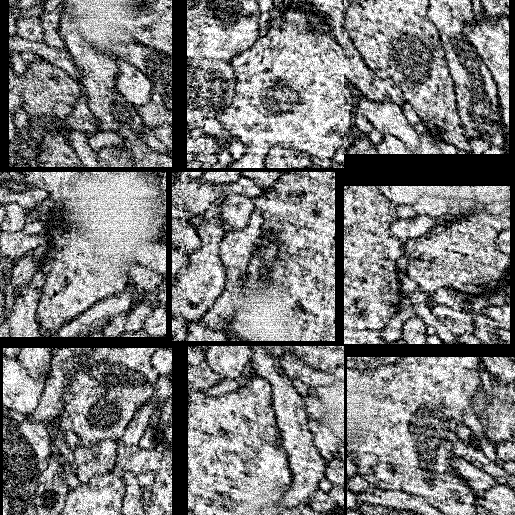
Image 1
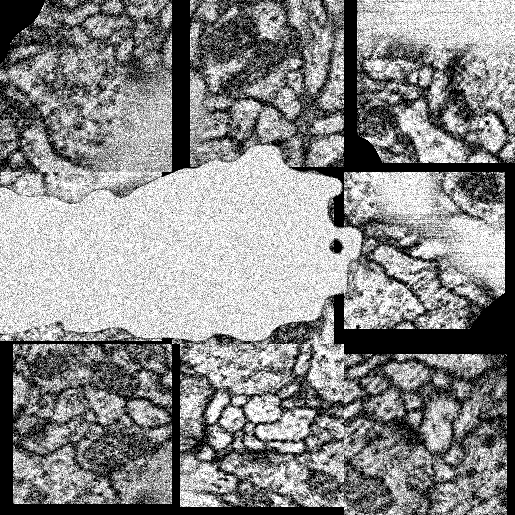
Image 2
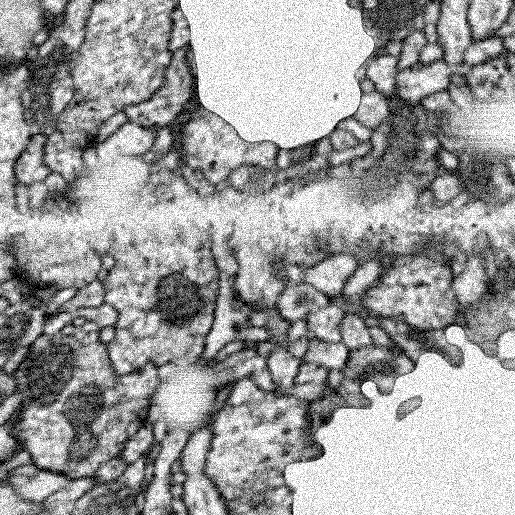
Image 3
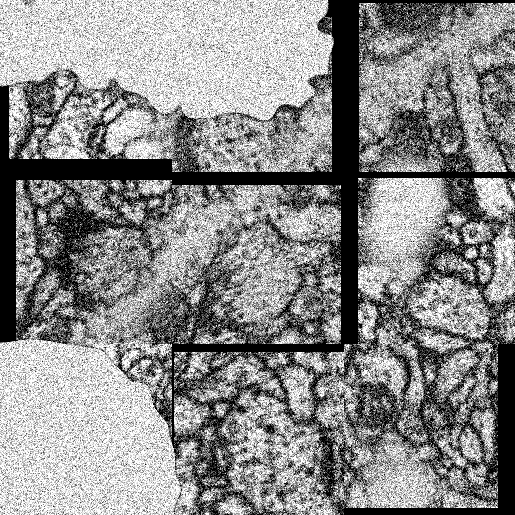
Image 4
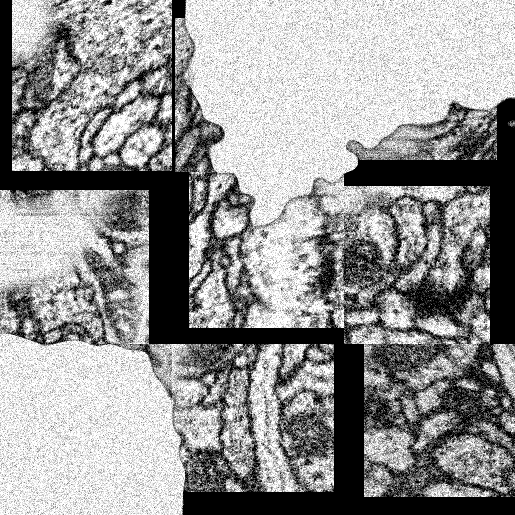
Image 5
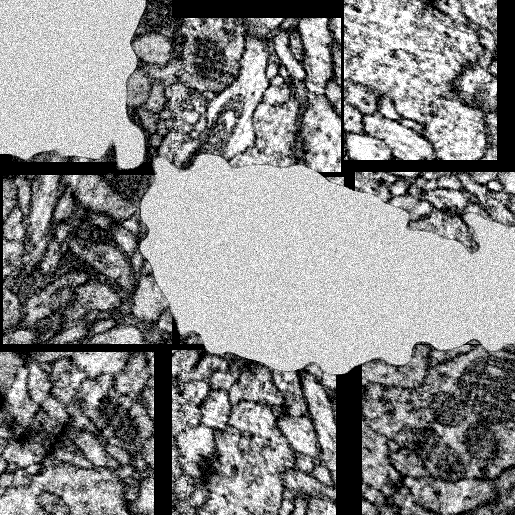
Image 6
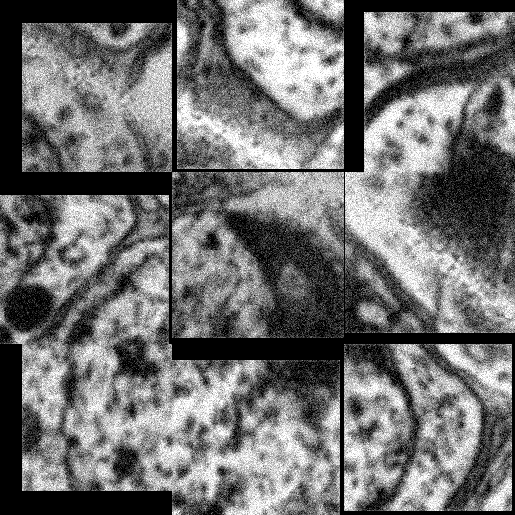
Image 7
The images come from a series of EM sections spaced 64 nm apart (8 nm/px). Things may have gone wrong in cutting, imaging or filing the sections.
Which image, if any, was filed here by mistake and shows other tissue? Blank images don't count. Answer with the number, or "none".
7

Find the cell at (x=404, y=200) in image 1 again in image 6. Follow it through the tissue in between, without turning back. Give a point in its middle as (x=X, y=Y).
(x=370, y=152)

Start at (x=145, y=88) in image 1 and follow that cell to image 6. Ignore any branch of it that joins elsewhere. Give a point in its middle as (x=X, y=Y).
(x=153, y=49)

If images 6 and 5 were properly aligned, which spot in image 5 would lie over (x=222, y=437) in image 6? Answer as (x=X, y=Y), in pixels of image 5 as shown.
(x=300, y=253)

